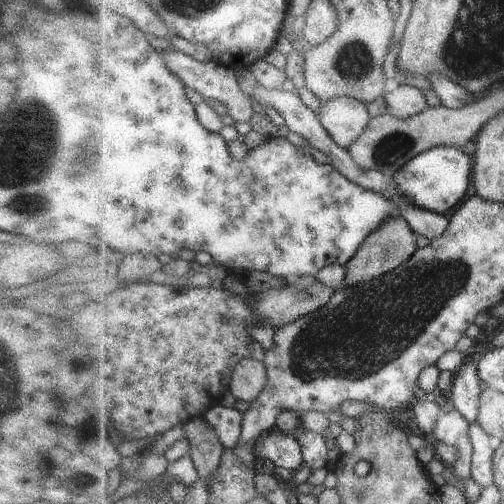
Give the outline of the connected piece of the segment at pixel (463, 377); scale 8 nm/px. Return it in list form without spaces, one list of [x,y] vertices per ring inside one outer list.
[[[467,362],[456,373],[449,396],[456,409],[468,418],[470,423],[477,422],[480,415],[481,396],[486,385],[480,378],[480,363]]]

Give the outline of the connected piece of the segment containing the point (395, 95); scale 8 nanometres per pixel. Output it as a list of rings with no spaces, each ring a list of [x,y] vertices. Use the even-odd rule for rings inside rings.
[[[395,85],[384,98],[386,116],[406,120],[425,112],[429,107],[428,98],[420,88],[410,85]]]

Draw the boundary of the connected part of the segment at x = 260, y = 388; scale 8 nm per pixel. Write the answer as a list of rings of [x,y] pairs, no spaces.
[[[252,356],[240,360],[232,372],[231,394],[237,400],[254,403],[268,385],[268,370],[265,362]]]

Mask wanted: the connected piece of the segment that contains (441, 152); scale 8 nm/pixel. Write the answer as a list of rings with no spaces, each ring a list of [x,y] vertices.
[[[442,144],[426,150],[412,162],[408,162],[400,172],[396,172],[396,182],[404,194],[412,198],[418,206],[432,212],[451,215],[468,200],[468,190],[475,172],[476,154],[469,145]]]

